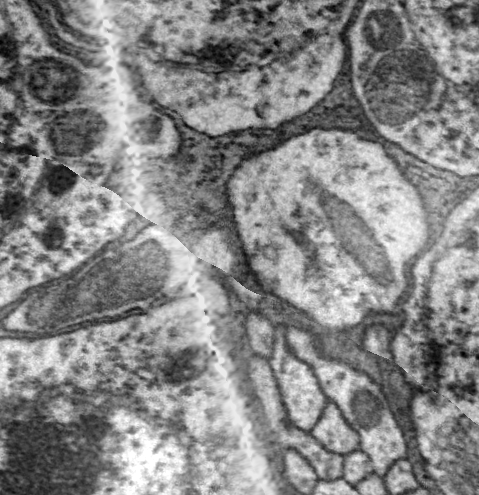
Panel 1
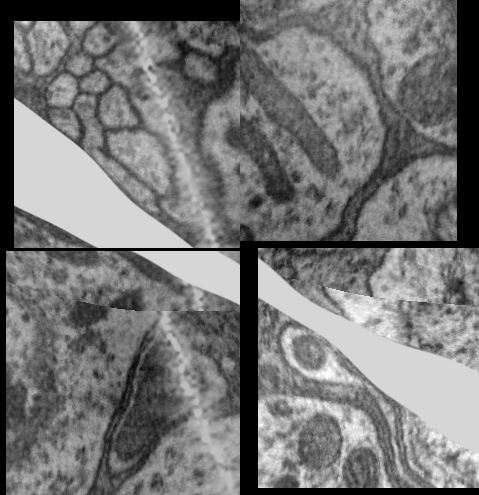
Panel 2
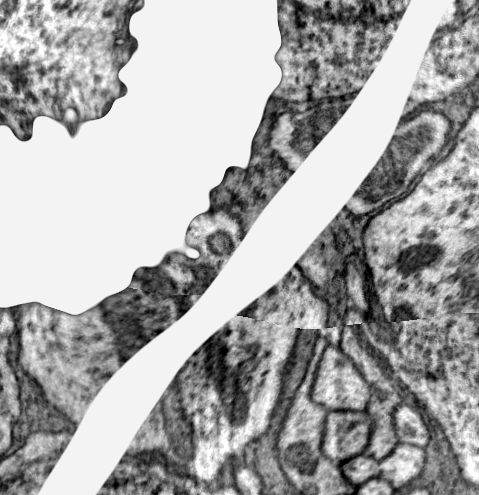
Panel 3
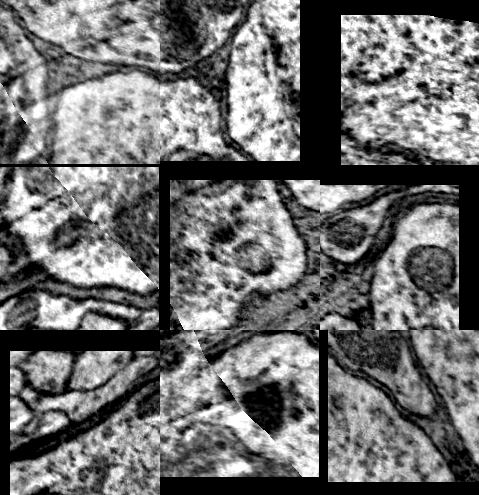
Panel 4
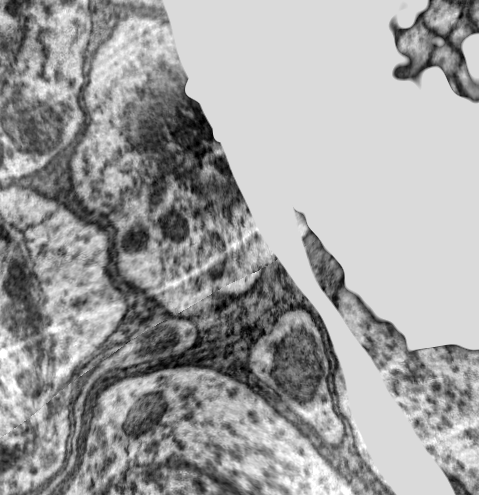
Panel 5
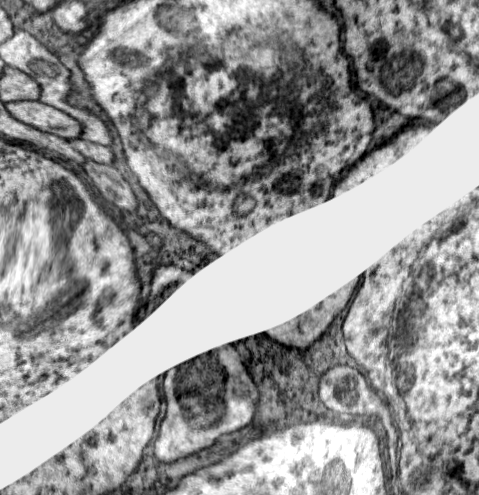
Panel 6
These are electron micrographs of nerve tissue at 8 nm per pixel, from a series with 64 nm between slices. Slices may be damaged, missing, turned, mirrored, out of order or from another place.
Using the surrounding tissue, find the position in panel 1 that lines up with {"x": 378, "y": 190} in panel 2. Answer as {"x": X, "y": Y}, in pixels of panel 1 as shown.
{"x": 295, "y": 116}

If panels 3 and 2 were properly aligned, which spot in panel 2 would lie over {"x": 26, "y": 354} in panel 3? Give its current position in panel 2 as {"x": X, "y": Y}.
{"x": 366, "y": 66}

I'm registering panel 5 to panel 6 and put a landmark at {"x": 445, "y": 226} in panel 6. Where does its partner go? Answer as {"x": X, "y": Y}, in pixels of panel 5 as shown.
{"x": 8, "y": 226}

